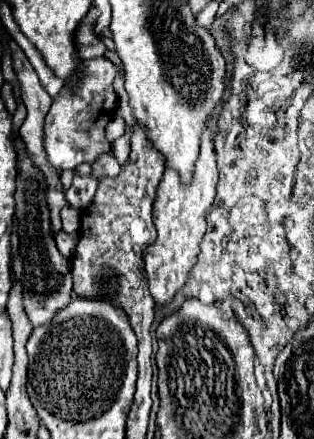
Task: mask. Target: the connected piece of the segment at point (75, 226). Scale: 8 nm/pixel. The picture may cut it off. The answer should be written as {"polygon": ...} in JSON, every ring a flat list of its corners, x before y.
{"polygon":[[66,205,60,212,62,229,66,233,74,233,79,230,81,225,81,213,74,208]]}

